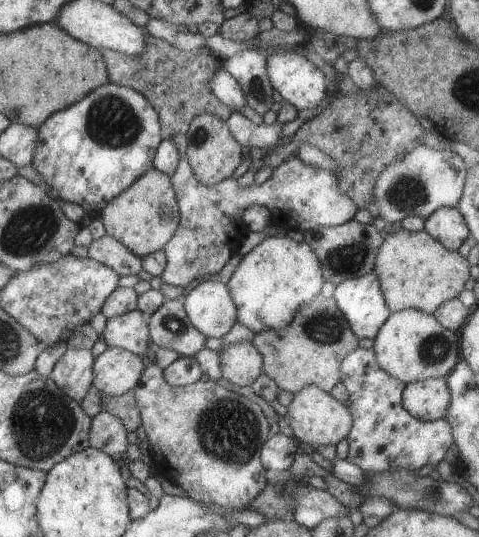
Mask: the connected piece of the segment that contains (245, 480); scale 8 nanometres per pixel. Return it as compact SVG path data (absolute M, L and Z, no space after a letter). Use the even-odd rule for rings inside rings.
M154 362L144 369L133 393L141 410L146 437L151 442L150 452L155 466L160 474L181 486L191 500L238 511L252 502L267 485L270 474L264 468L260 455L262 445L271 435L272 421L250 398L230 391L211 379L199 380L185 387L169 385L163 370Z

